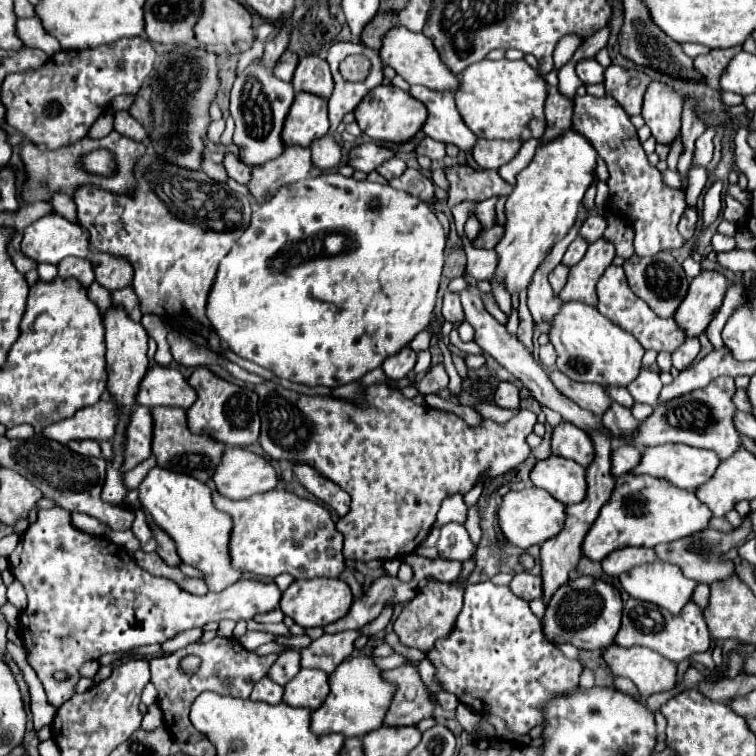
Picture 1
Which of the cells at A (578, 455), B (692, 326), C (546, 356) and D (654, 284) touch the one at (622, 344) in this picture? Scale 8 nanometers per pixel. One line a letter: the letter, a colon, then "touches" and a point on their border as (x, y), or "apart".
A: apart
B: apart
C: touches (555, 351)
D: apart

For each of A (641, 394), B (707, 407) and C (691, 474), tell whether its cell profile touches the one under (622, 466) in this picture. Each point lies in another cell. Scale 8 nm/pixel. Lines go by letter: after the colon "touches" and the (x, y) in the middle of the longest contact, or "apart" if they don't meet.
A: apart
B: touches (632, 444)
C: touches (638, 462)

